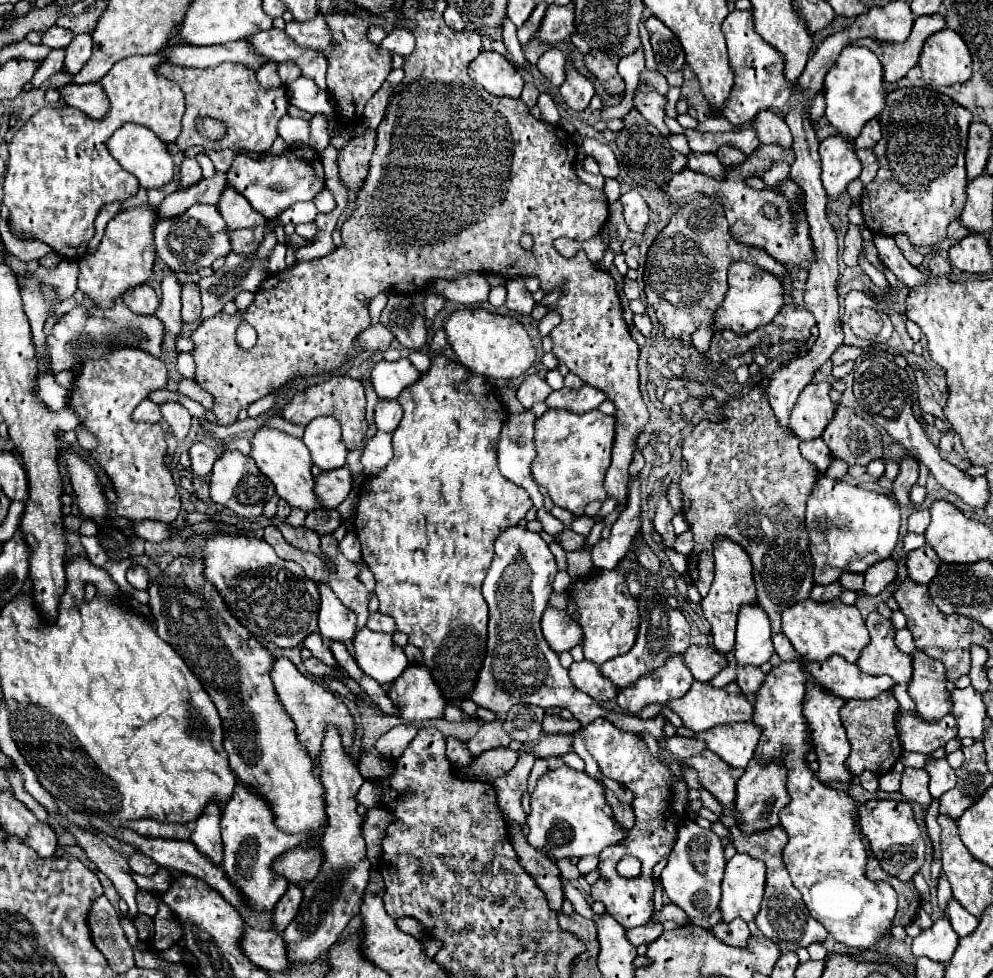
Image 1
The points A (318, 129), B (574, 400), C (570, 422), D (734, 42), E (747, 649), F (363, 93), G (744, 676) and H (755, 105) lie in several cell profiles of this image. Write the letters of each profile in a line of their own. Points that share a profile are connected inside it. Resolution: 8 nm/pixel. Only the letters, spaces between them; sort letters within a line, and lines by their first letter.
A
B
C
D H
E
F
G

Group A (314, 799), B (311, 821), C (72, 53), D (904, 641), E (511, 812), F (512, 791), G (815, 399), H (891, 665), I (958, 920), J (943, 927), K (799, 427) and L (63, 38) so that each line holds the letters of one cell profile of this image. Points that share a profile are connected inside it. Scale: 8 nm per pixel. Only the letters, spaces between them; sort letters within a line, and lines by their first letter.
A B
C
D
E F
G K
H
I
J
L

